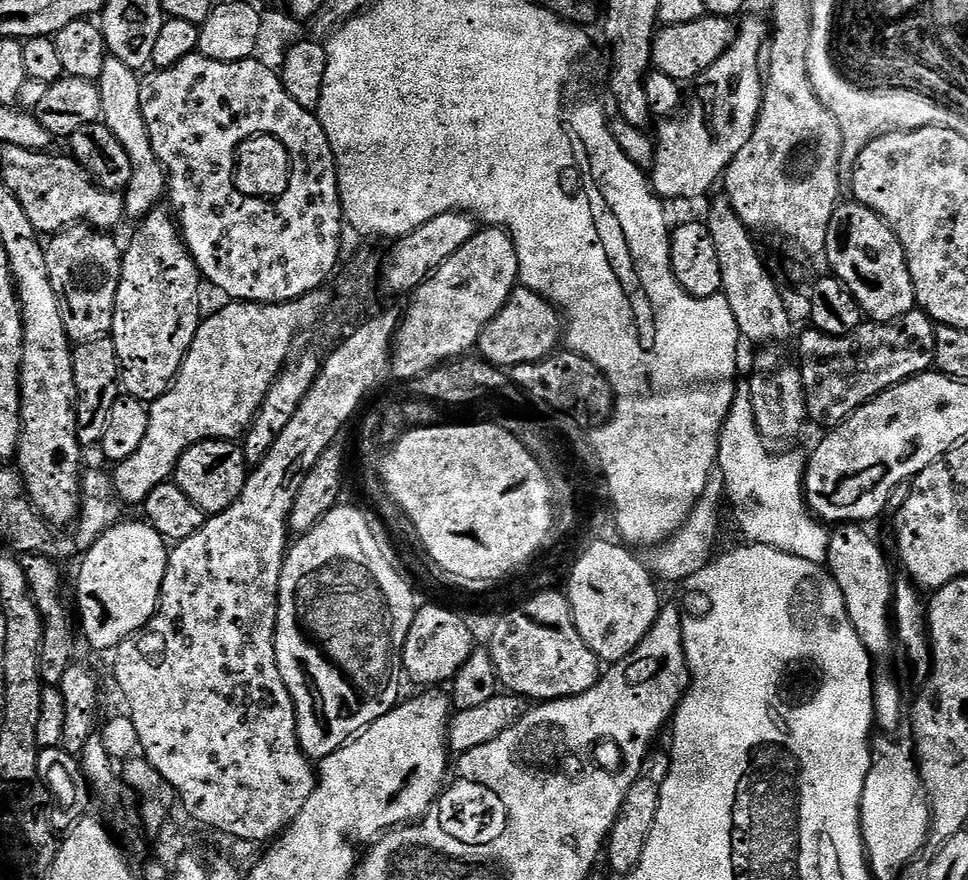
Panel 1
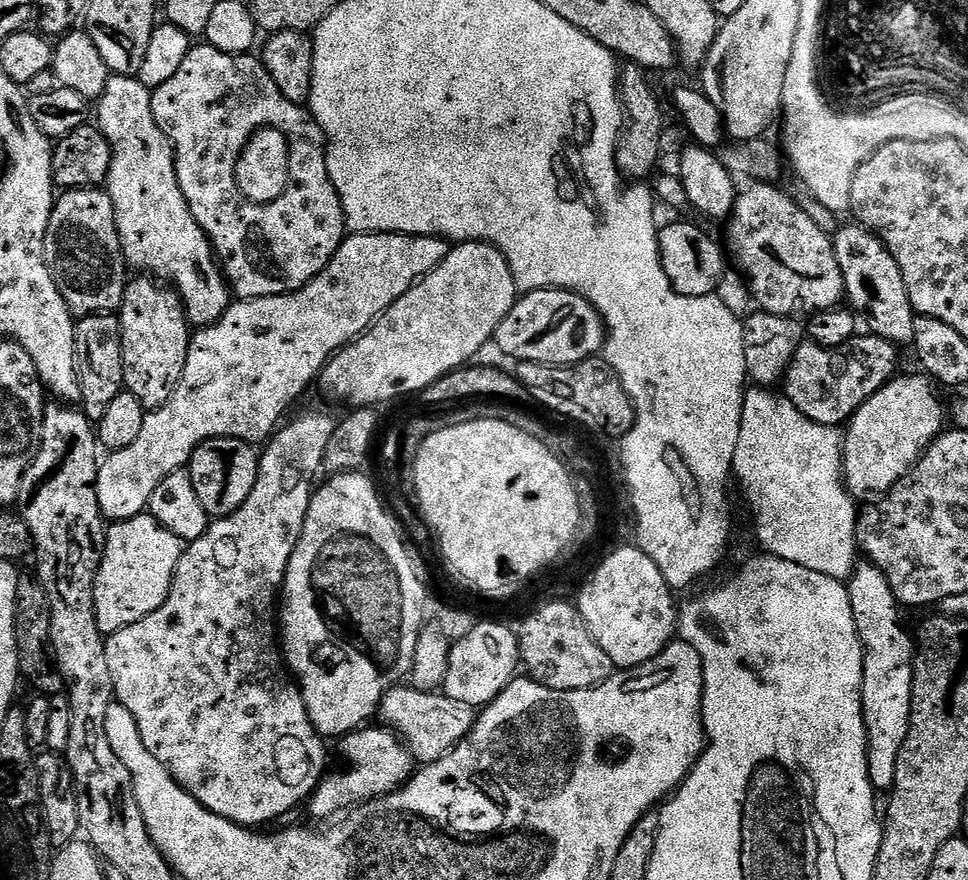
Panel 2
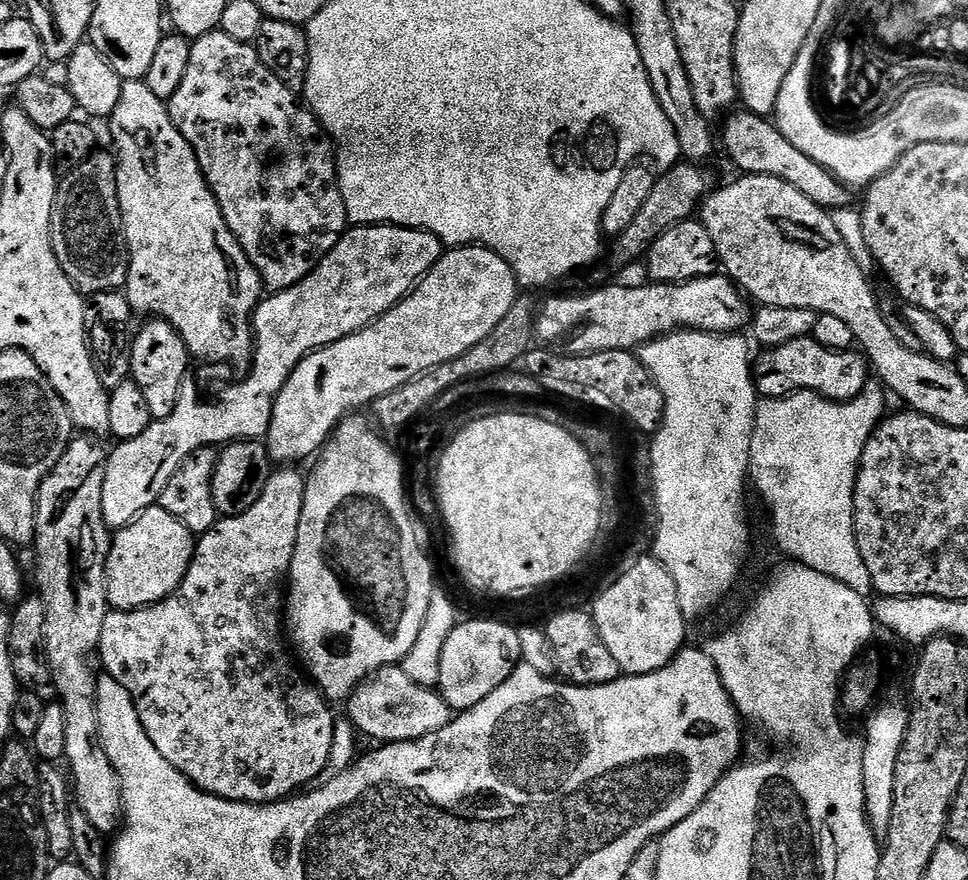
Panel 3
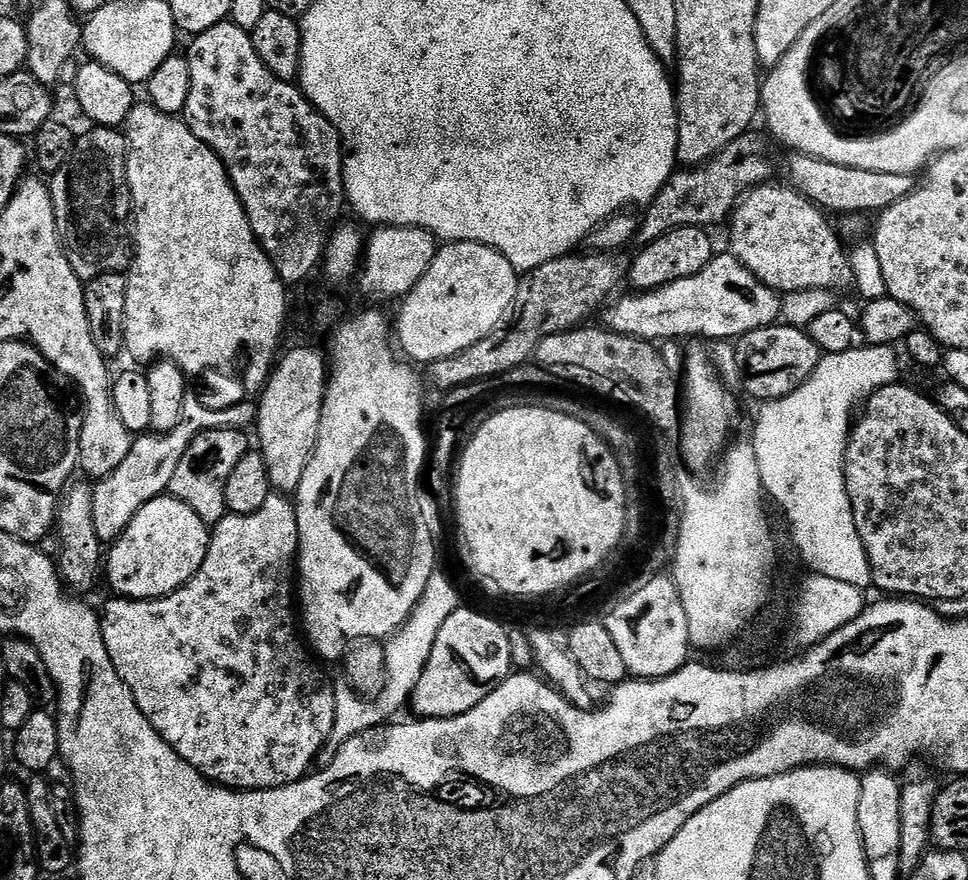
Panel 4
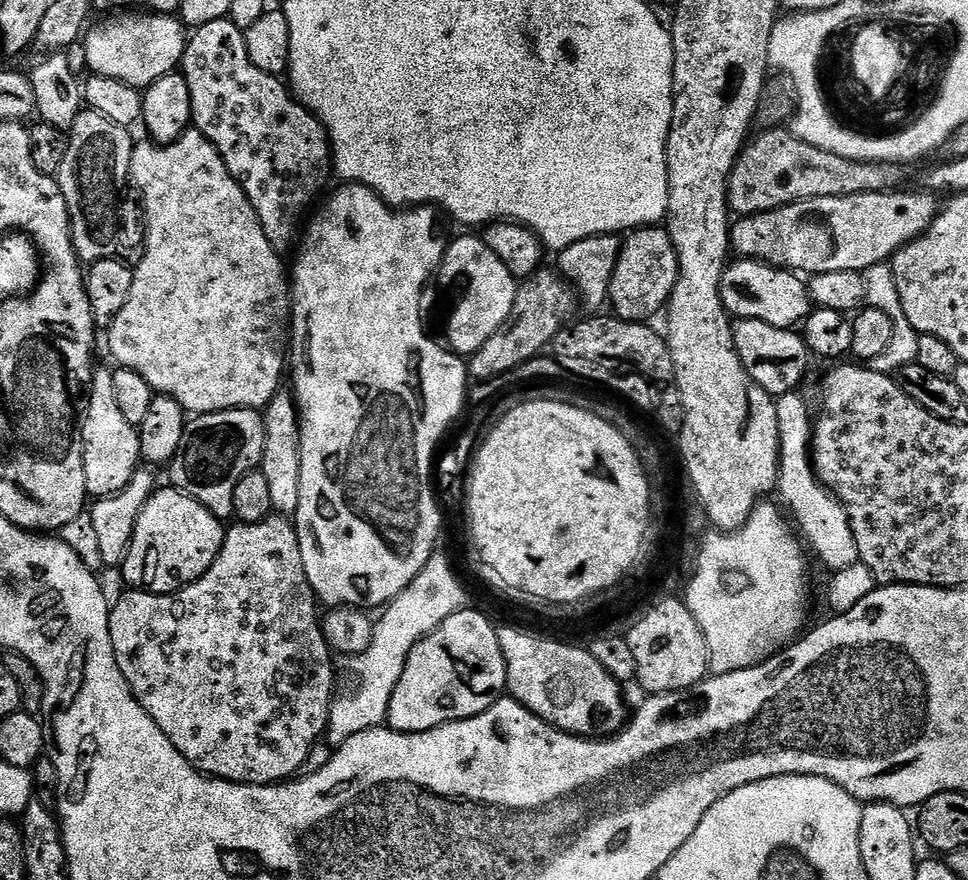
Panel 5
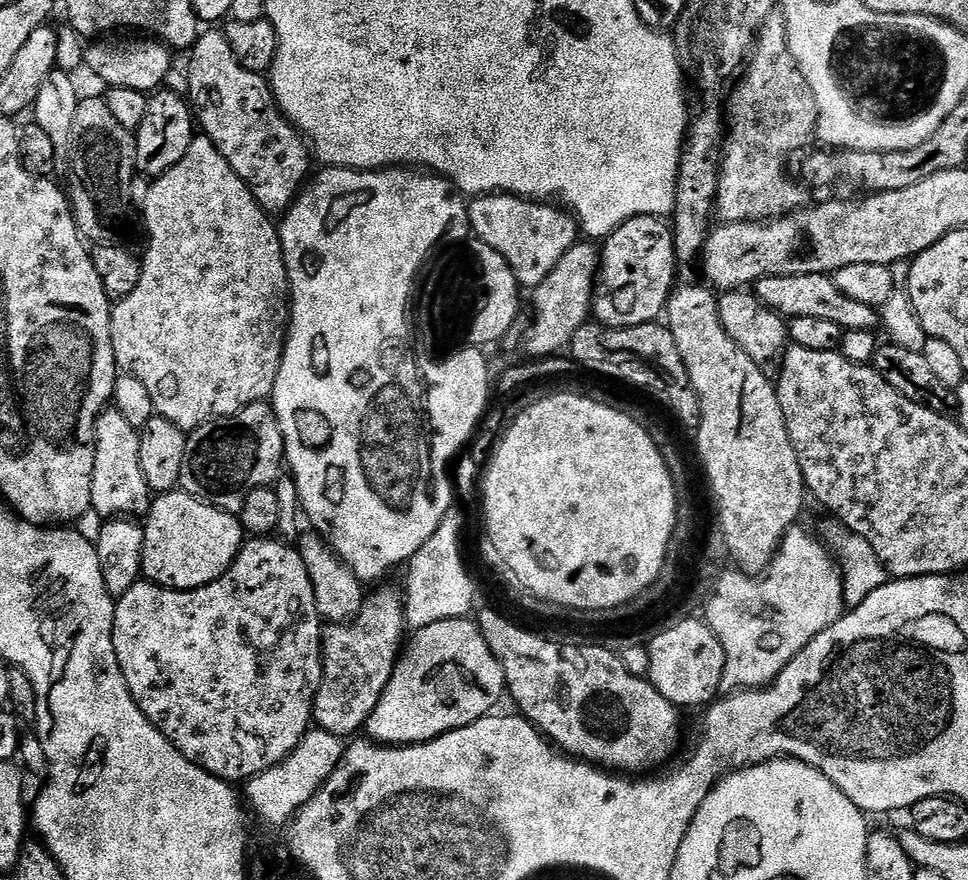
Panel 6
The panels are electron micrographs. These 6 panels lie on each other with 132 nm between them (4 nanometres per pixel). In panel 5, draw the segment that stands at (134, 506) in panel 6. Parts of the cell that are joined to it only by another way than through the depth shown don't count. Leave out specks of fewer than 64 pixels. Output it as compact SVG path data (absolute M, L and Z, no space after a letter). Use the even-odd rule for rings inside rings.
M97 367L92 373L92 387L88 397L88 406L82 417L80 429L84 443L84 465L86 466L86 490L89 497L113 496L128 485L134 478L136 469L141 467L140 434L137 425L126 422L122 409L118 407L118 393L114 390L113 369Z

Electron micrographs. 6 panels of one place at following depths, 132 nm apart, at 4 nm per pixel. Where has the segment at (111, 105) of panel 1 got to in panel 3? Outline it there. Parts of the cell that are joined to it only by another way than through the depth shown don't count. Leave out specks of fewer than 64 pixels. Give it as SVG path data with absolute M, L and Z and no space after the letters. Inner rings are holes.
M125 80L122 86L122 98L118 98L118 106L114 106L110 123L112 123L112 140L116 143L116 148L114 147L116 185L118 186L122 226L124 227L124 243L129 251L126 295L133 313L137 317L144 316L143 318L152 317L157 320L165 320L170 326L174 326L174 330L178 330L189 357L193 361L209 360L212 364L220 364L223 360L247 361L254 351L252 316L256 313L256 308L265 295L264 282L260 279L256 267L250 262L250 258L246 258L246 250L242 250L242 246L238 242L238 238L234 238L230 226L226 226L226 218L222 218L222 210L202 174L198 158L186 142L186 138L182 138L182 134L174 126L168 113L167 103L160 100L158 94L154 94L154 90L150 90L144 80Z

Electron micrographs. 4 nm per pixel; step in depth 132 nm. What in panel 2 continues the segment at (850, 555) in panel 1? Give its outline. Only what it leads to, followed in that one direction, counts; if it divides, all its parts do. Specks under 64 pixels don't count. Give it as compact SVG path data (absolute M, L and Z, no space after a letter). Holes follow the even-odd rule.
M871 562L857 563L846 587L854 610L854 626L864 647L862 710L868 731L870 783L877 790L888 790L898 770L898 754L902 754L910 730L916 645L913 633L904 629L904 620L900 617L902 606L896 601L890 582L886 582L886 574L882 574L878 566Z

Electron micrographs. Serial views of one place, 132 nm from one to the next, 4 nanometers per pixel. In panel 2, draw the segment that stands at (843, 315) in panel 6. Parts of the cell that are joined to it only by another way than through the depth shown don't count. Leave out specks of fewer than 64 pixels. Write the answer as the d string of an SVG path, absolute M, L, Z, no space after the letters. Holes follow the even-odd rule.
M539 288L523 293L517 299L510 314L506 314L506 318L502 318L502 322L496 327L494 344L497 344L512 362L525 360L553 366L571 366L593 359L603 349L605 339L604 319L600 317L599 309L584 296L579 296L577 292L567 292L565 288Z

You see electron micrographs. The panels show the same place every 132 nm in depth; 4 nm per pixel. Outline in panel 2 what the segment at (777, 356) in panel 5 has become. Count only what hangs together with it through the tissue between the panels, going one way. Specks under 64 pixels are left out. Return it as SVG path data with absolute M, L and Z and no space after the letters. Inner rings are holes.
M857 334L837 348L805 342L798 346L782 381L783 395L806 418L831 428L852 419L883 384L897 375L897 345L880 336Z

